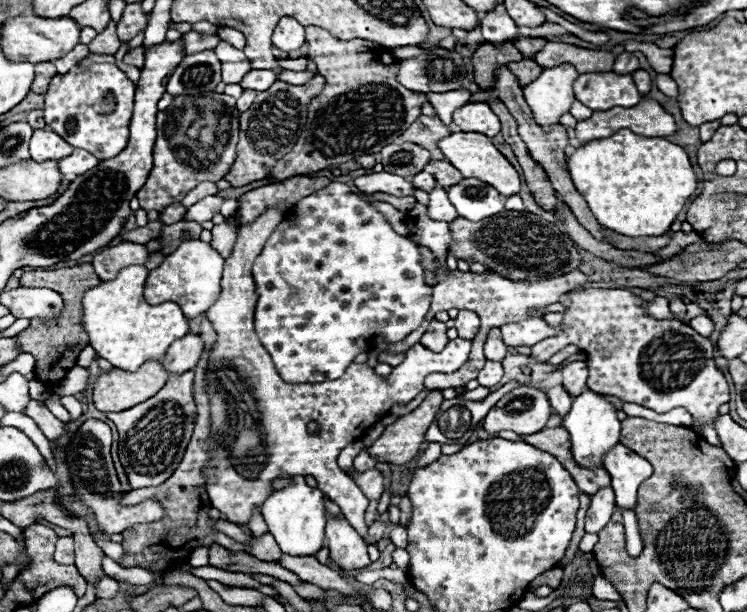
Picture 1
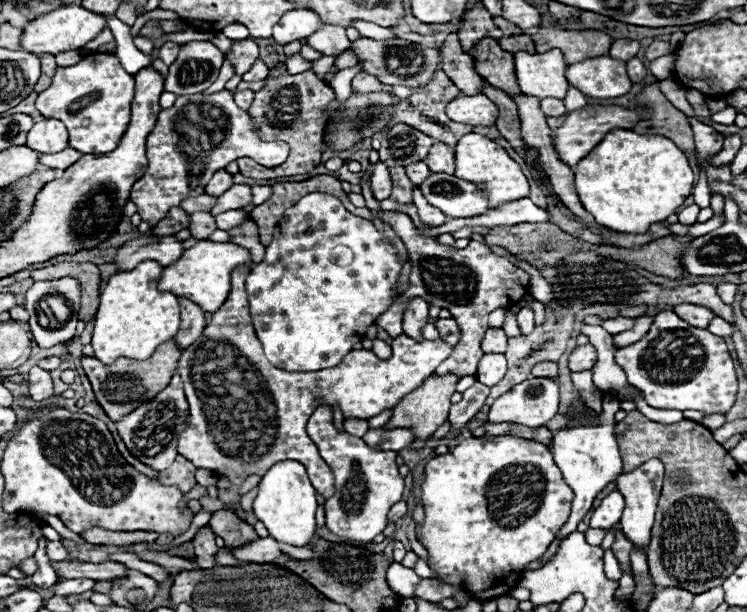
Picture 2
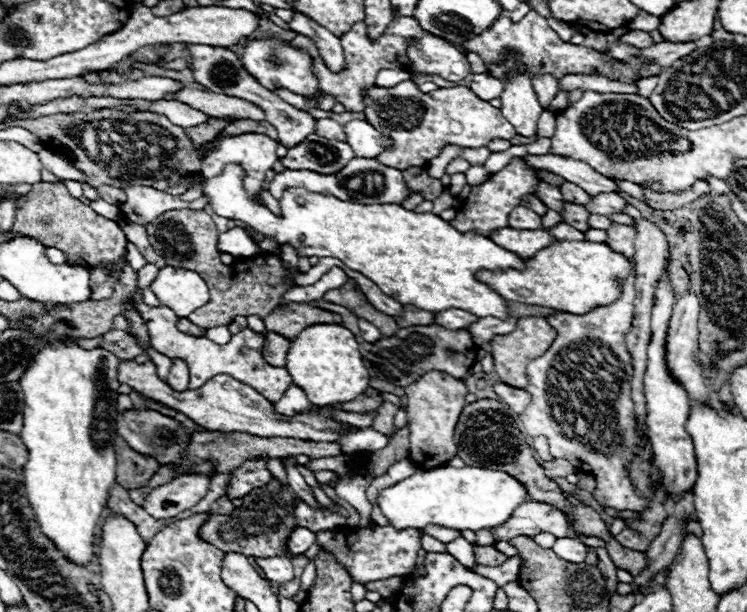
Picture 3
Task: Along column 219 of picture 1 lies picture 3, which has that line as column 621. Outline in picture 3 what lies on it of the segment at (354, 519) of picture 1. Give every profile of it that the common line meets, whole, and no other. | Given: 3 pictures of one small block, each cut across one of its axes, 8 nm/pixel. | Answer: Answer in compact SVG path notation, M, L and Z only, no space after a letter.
M634 272L628 276L624 284L622 298L610 306L600 306L590 310L588 314L558 314L548 316L546 320L556 328L558 336L552 346L526 368L528 388L532 394L532 402L526 412L520 414L524 430L530 438L544 436L550 446L550 454L554 458L564 458L572 462L578 470L594 474L598 486L594 490L594 498L608 508L614 510L642 510L646 508L646 500L634 494L634 488L628 480L628 464L632 460L632 452L638 442L636 426L634 426L634 408L630 400L630 378L632 378L632 358L624 346L624 334L630 330L632 312L634 312Z

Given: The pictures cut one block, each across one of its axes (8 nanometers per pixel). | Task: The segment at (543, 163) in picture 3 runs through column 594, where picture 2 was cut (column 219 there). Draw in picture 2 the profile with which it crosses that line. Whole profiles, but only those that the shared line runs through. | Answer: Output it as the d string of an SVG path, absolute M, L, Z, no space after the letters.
M220 170L220 172L216 172L212 176L212 180L208 182L204 194L208 194L208 196L220 196L220 192L226 192L232 184L234 184L232 176L226 170Z

